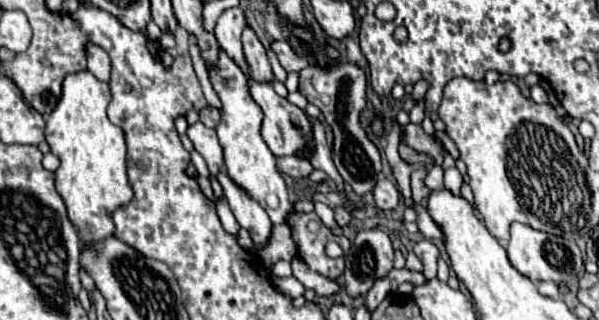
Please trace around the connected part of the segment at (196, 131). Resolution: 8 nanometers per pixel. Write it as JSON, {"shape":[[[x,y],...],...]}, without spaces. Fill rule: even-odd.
{"shape":[[[196,122],[194,126],[188,128],[188,138],[194,142],[196,152],[206,160],[210,174],[216,176],[222,170],[222,164],[224,164],[222,146],[218,142],[216,130],[202,126],[202,122]]]}

